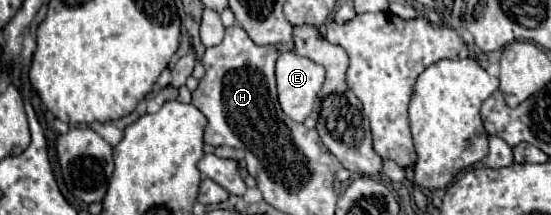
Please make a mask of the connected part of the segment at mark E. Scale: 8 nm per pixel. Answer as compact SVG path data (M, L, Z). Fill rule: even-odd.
M289 50L277 58L275 76L281 110L295 122L305 122L313 110L315 96L323 86L325 70L313 60Z

